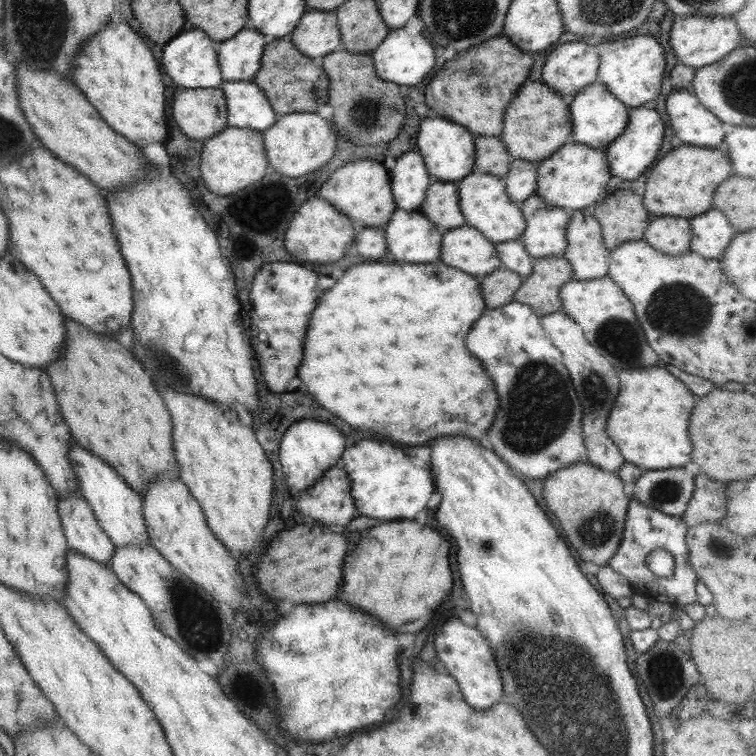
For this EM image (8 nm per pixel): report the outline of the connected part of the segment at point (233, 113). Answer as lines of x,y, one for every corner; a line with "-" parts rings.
251,81
222,82
226,126
251,129
260,133
277,119
263,91

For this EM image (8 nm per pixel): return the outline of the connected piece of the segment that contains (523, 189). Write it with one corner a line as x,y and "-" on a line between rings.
514,159
503,178
504,189
509,200
521,208
521,202
534,194
536,170
539,162

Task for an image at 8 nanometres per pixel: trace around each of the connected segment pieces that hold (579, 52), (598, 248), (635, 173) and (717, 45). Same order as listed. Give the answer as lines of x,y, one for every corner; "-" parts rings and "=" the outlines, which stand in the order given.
593,42
560,44
547,54
541,80
569,104
579,91
596,80
598,66
599,57
=
581,209
570,212
570,214
565,229
566,249
564,250
564,259
571,265
574,281
607,277
609,250
603,246
597,219
592,216
591,209
=
644,107
627,109
627,126
623,132
617,136
614,142
608,144
603,149
609,175
611,177
621,178
621,180
635,180
643,174
643,170
653,162
653,156
656,156
663,139
663,122
655,109
645,109
=
685,16
675,18
671,24
669,44
677,62
694,69
707,66
721,60
731,50
739,46
739,32
733,18
709,18
709,16

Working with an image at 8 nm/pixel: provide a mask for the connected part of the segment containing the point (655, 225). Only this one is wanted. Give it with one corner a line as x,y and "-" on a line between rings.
654,216
643,231
642,239
657,252
673,256
689,251
690,236
688,219

